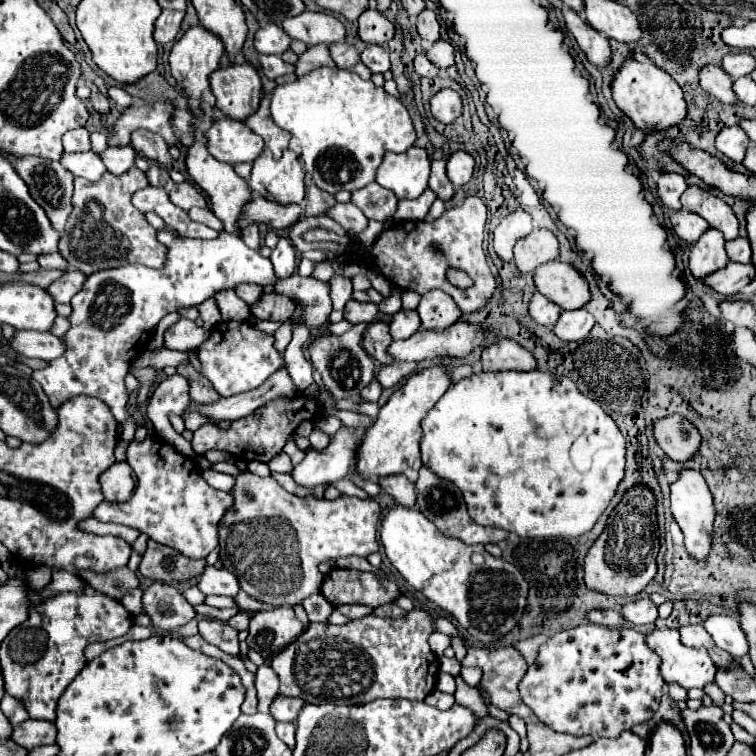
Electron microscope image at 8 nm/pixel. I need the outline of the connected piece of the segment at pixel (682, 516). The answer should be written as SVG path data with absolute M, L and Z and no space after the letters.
M682 470L678 482L674 482L672 486L672 514L674 520L678 522L680 530L684 532L684 544L688 554L702 562L708 558L710 548L712 548L712 536L714 536L714 518L716 518L716 508L714 508L714 496L708 490L708 484L704 480L704 476L696 470Z

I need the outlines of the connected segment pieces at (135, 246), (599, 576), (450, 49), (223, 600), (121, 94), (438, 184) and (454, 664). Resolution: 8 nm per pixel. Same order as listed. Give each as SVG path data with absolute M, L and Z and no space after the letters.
M132 166L122 176L106 172L98 182L74 178L74 208L58 242L60 254L72 270L90 276L98 270L126 264L144 264L150 268L162 266L166 248L156 240L156 230L146 222L144 214L138 212L130 202L132 194L146 186L146 174L136 166Z
M646 484L628 488L620 504L612 510L606 530L596 538L584 560L586 586L610 596L634 596L656 576L656 556L660 532L654 490Z
M438 40L428 52L426 52L428 60L438 66L440 70L446 70L450 66L454 66L454 46L446 40Z
M206 596L204 604L212 606L212 608L230 608L230 606L234 606L234 598L226 598L226 596Z
M110 88L110 90L108 90L108 94L110 94L110 98L116 102L118 110L126 110L126 108L130 108L130 106L134 104L132 96L128 96L122 88Z
M432 160L432 174L428 186L436 192L436 196L444 202L448 202L454 194L454 188L450 186L450 180L446 178L446 160Z
M442 656L439 658L440 671L449 673L451 675L459 675L461 671L460 663L456 660L456 658L448 658L446 656Z

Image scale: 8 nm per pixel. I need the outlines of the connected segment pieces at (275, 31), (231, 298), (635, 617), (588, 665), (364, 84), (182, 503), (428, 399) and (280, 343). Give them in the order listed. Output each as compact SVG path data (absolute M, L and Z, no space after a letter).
M268 24L264 28L260 28L256 32L254 38L254 48L258 50L258 54L284 54L290 48L290 36L286 36L286 32L276 26L276 24Z
M234 290L218 292L218 294L214 294L214 300L220 308L220 316L224 322L228 322L228 320L244 320L246 322L250 318L248 304L244 300L240 300Z
M640 598L640 600L630 600L620 606L620 614L628 624L652 624L658 618L656 604L650 602L650 598Z
M588 622L548 638L518 690L534 714L556 732L616 738L622 730L654 716L662 686L660 658L646 646L644 634L632 628L602 628Z
M318 68L272 90L274 122L298 138L302 166L320 190L354 192L370 182L384 152L406 152L416 140L406 106L358 74L340 68Z
M146 436L142 444L132 442L126 452L126 462L132 466L138 478L134 496L124 504L102 500L94 508L92 516L100 522L132 526L192 560L206 558L218 546L216 528L226 512L226 506L230 506L230 494L208 486L196 464L182 456L172 444L162 442L158 436Z
M434 364L432 368L412 374L398 390L394 390L390 400L380 408L376 422L368 428L368 434L360 444L356 472L362 474L364 478L372 478L372 476L402 474L406 468L410 468L416 462L416 458L420 458L420 440L422 440L420 424L428 414L430 406L444 394L444 390L448 390L450 384L452 378L448 370L442 364Z
M288 320L288 322L284 322L278 330L276 330L276 334L274 334L274 338L276 338L276 346L278 346L278 350L286 350L286 346L290 344L290 340L292 340L292 320Z

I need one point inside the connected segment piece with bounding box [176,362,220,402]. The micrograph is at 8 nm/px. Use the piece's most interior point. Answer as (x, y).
(200, 391)

